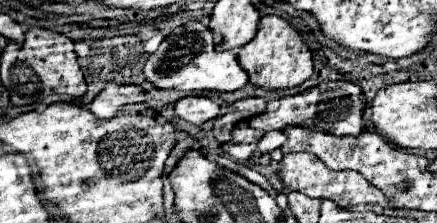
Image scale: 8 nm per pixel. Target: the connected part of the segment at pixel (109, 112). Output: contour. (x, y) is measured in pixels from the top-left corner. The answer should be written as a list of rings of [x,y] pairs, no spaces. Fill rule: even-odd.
[[[108,82],[106,88],[90,104],[86,104],[86,110],[90,110],[96,118],[112,118],[124,104],[140,104],[144,100],[146,96],[140,86]]]

